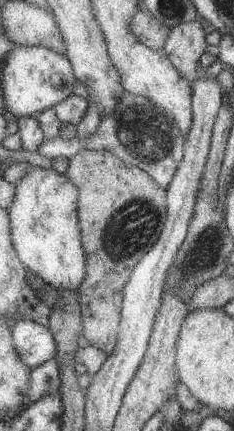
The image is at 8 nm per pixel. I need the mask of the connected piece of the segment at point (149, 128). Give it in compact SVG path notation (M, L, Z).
M124 92L116 106L100 119L99 127L92 131L92 134L85 137L75 136L70 140L62 140L56 135L43 139L35 151L50 160L56 157L69 159L80 151L110 151L124 164L137 166L147 172L148 176L165 190L182 158L184 139L185 136L173 124L170 116L158 109L152 101L142 95Z

